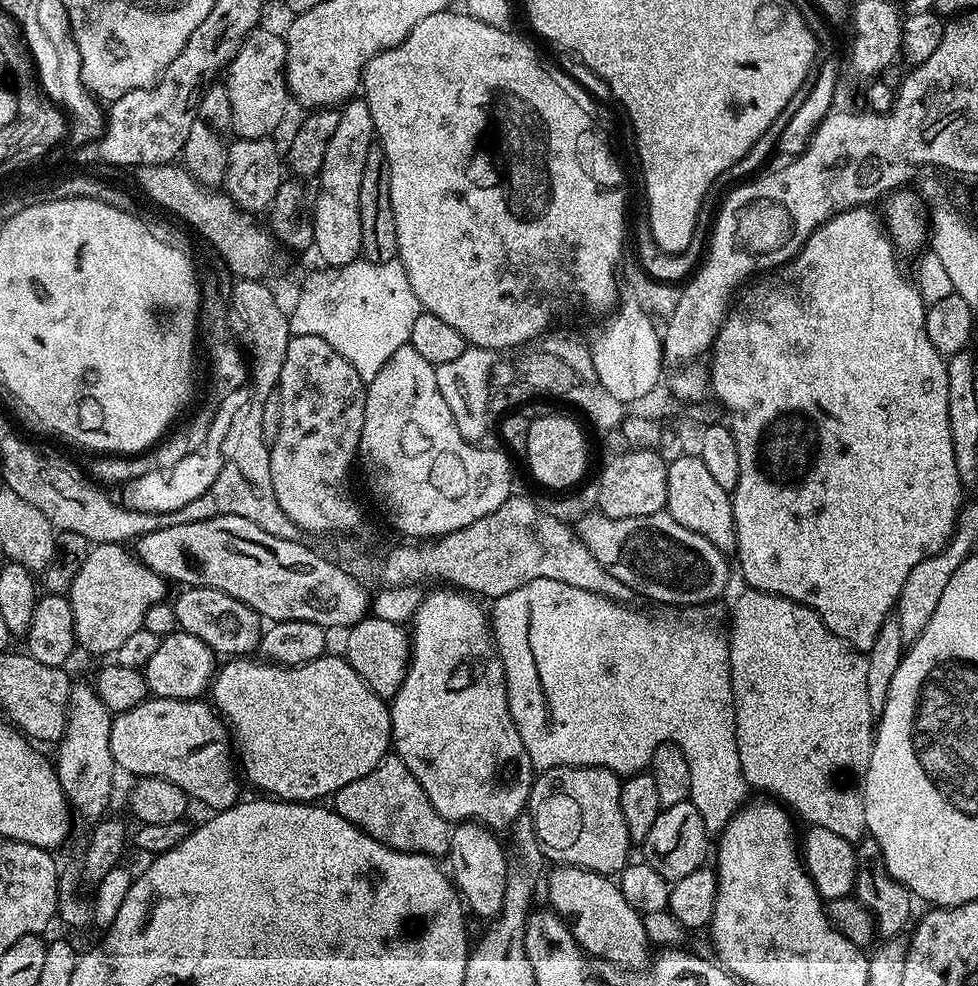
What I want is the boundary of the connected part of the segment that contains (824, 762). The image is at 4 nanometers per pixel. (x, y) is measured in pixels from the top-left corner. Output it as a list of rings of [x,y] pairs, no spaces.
[[[744,590],[736,600],[736,609],[732,612],[732,636],[727,637],[728,653],[730,654],[730,670],[732,671],[732,693],[736,703],[736,737],[738,738],[738,758],[742,762],[742,774],[749,789],[760,794],[771,794],[789,813],[801,816],[805,825],[822,830],[831,830],[853,842],[865,839],[866,806],[864,805],[864,775],[870,762],[872,742],[874,739],[874,713],[870,706],[870,698],[866,695],[866,666],[868,661],[865,653],[856,651],[851,644],[835,636],[818,618],[813,608],[788,600],[785,596],[775,596],[773,592],[757,592]]]

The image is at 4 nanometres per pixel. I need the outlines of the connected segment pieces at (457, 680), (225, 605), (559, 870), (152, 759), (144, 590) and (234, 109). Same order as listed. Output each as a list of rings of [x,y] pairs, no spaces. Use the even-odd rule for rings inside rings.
[[[460,590],[448,591],[452,592],[427,593],[410,621],[412,660],[398,694],[390,701],[394,752],[418,778],[444,820],[507,829],[525,815],[534,769],[510,714],[504,667],[492,639],[489,613],[479,599]]]
[[[185,587],[184,592],[174,600],[172,609],[176,615],[176,627],[186,634],[194,634],[194,638],[202,638],[206,646],[224,658],[244,658],[257,651],[262,635],[262,618],[246,602],[238,602],[238,598],[230,598],[230,594],[222,594],[217,588]]]
[[[556,866],[548,876],[548,900],[551,911],[563,918],[577,944],[589,957],[618,968],[642,968],[650,958],[644,917],[622,898],[619,883],[612,876],[603,876],[585,868]]]
[[[158,696],[142,701],[138,706],[134,706],[134,710],[115,713],[112,718],[112,729],[110,730],[110,754],[114,758],[117,769],[119,769],[121,773],[133,772],[133,777],[136,778],[153,776],[154,778],[162,778],[163,780],[174,782],[193,801],[201,800],[206,807],[212,808],[208,810],[233,808],[238,802],[238,796],[236,796],[236,776],[238,780],[238,768],[234,763],[234,745],[230,739],[230,733],[224,721],[220,719],[216,710],[213,708],[213,705],[208,702],[203,704],[204,702],[205,701],[200,698],[195,700],[175,700],[174,698],[162,698],[161,696]]]
[[[97,544],[89,547],[86,562],[82,562],[82,570],[78,570],[78,578],[74,578],[67,594],[68,605],[74,618],[77,645],[96,656],[104,656],[107,652],[108,655],[115,654],[118,646],[122,646],[122,642],[126,642],[130,634],[144,626],[146,610],[150,610],[150,606],[161,603],[167,597],[164,595],[167,594],[169,585],[165,577],[153,572],[143,560],[137,560],[135,555],[126,549],[124,544]]]
[[[257,27],[244,39],[226,69],[226,87],[230,94],[231,131],[241,140],[271,137],[272,131],[284,120],[290,105],[288,82],[284,78],[284,62],[288,49],[285,37]]]

